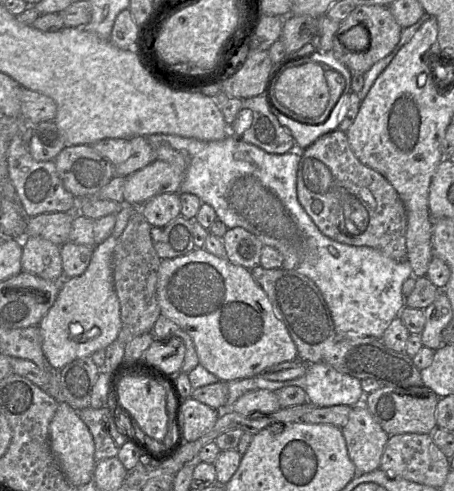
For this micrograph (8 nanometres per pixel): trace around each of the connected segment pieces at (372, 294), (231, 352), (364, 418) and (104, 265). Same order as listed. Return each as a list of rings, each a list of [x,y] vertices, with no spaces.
[[[154,134],[146,137],[148,143],[154,150],[156,154],[156,159],[165,161],[178,169],[183,173],[183,180],[179,188],[178,194],[189,193],[196,195],[202,203],[210,205],[216,215],[217,218],[222,221],[228,229],[241,227],[247,230],[248,232],[255,235],[264,246],[274,247],[276,250],[280,252],[283,257],[282,268],[286,270],[296,270],[304,276],[311,279],[315,285],[318,287],[320,292],[323,295],[323,298],[328,306],[328,309],[331,314],[332,321],[334,323],[335,329],[337,333],[343,334],[349,337],[375,337],[381,338],[393,321],[394,318],[399,316],[399,313],[405,306],[405,297],[402,293],[402,285],[403,282],[409,277],[415,277],[413,275],[413,269],[408,261],[398,262],[391,257],[387,256],[383,252],[368,246],[352,246],[344,243],[340,243],[338,241],[332,240],[331,238],[325,236],[319,228],[315,225],[313,220],[307,214],[303,206],[300,204],[297,197],[297,172],[298,165],[301,159],[300,152],[298,150],[290,150],[283,154],[273,154],[268,153],[261,148],[246,143],[242,141],[240,138],[229,134],[222,141],[211,141],[205,142],[200,141],[194,138],[184,138],[175,135],[165,135],[165,134]]]
[[[196,248],[187,255],[163,259],[156,291],[161,315],[189,334],[199,363],[220,381],[254,377],[298,356],[287,327],[275,315],[251,270],[232,264],[227,258]]]
[[[363,404],[351,407],[349,417],[341,430],[348,455],[358,474],[370,473],[380,468],[381,457],[390,436]]]
[[[110,235],[104,242],[94,246],[85,272],[60,282],[60,290],[54,304],[38,324],[43,353],[56,370],[62,369],[75,359],[106,349],[118,337],[121,330],[120,303],[112,271],[112,256],[116,243],[117,238]]]

